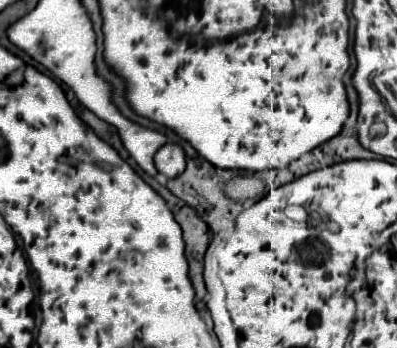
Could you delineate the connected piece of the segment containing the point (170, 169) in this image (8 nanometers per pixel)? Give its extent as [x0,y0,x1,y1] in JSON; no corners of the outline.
[155,143,185,179]

